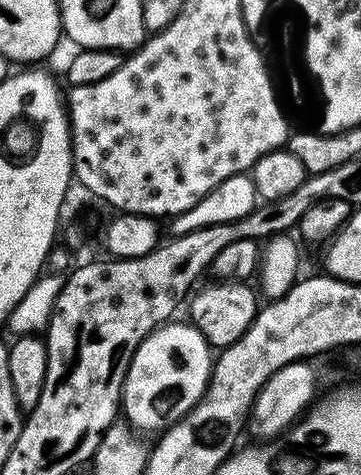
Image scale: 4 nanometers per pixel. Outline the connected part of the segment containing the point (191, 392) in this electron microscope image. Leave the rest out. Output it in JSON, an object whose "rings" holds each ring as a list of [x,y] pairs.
{"rings":[[[169,322],[147,335],[134,353],[132,364],[128,366],[124,378],[122,415],[137,432],[160,433],[177,423],[186,413],[195,409],[212,379],[213,348],[199,328],[187,322],[176,322]]]}

